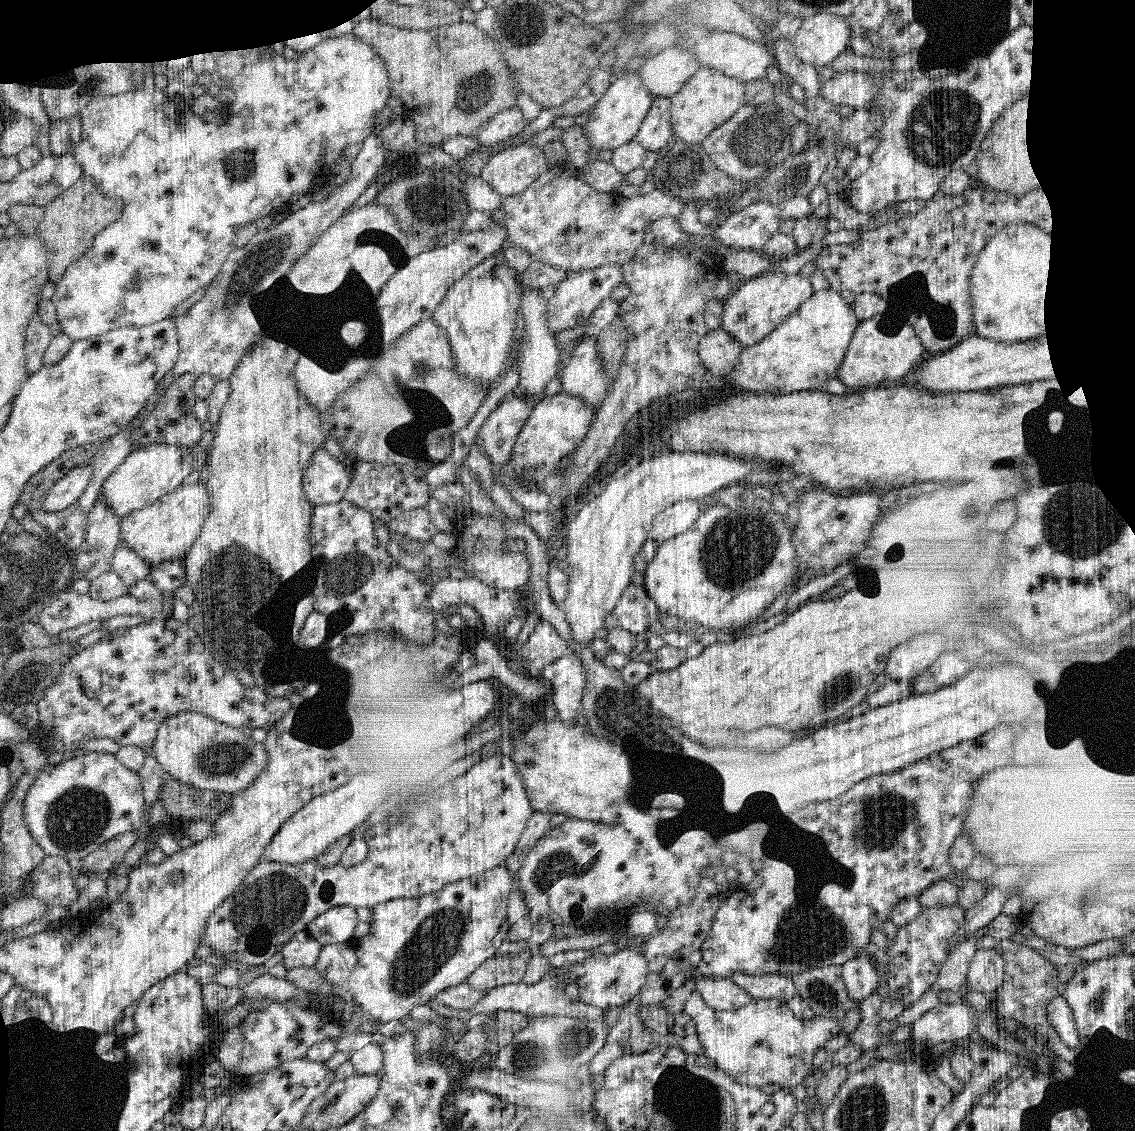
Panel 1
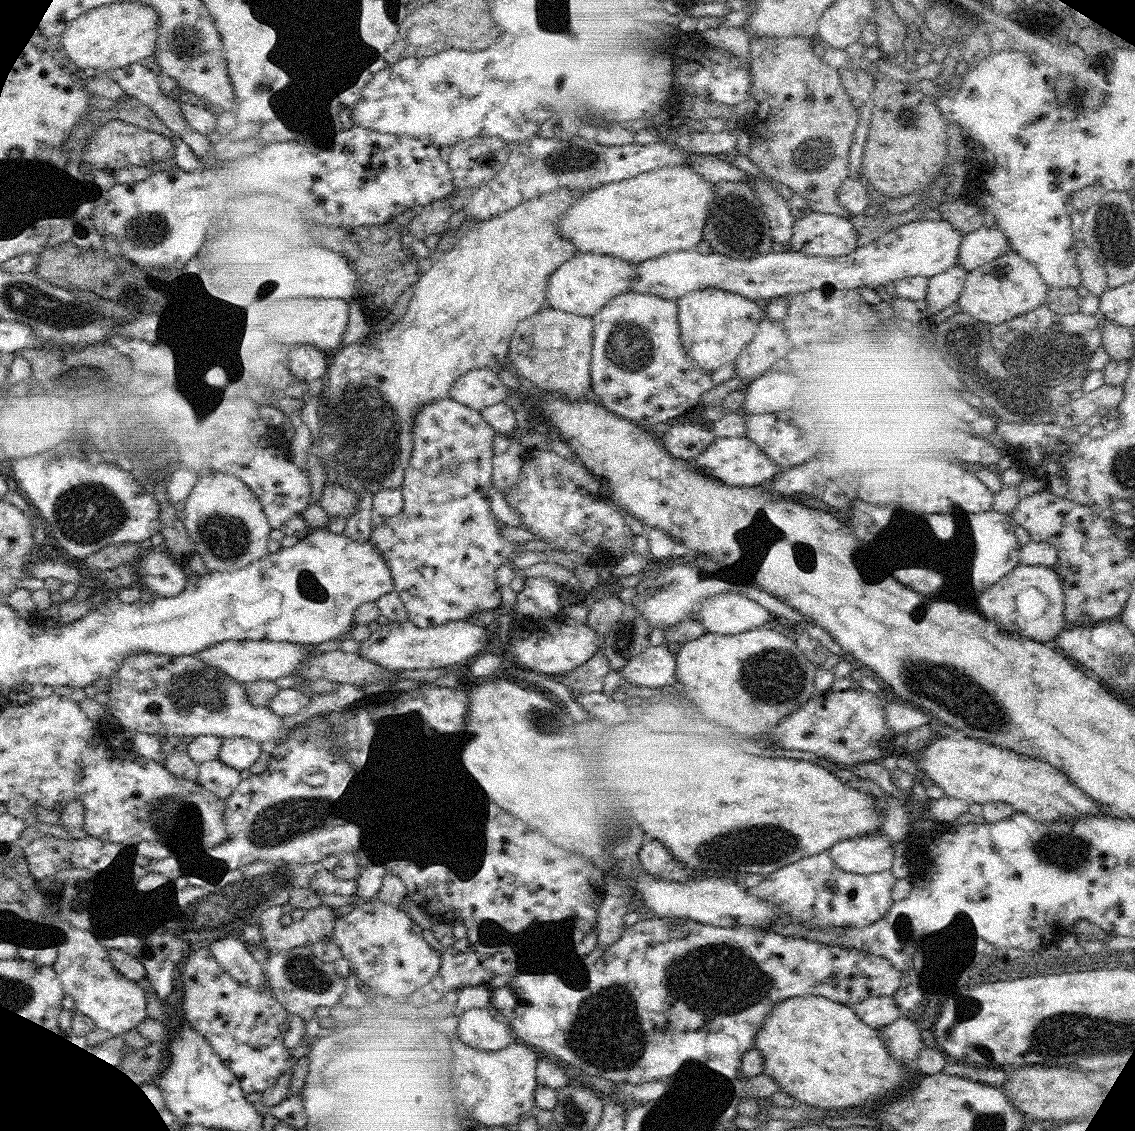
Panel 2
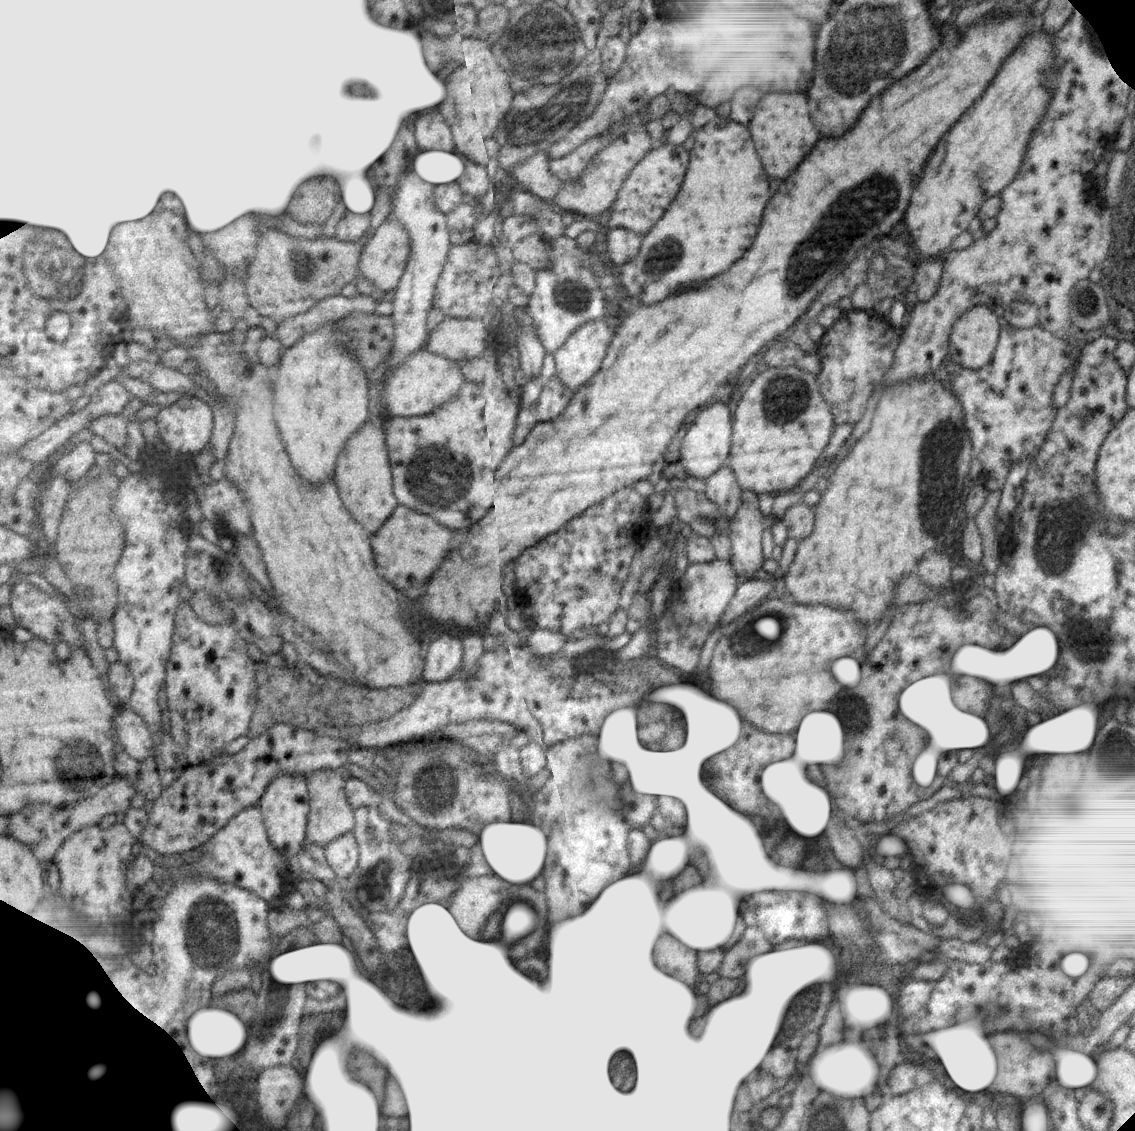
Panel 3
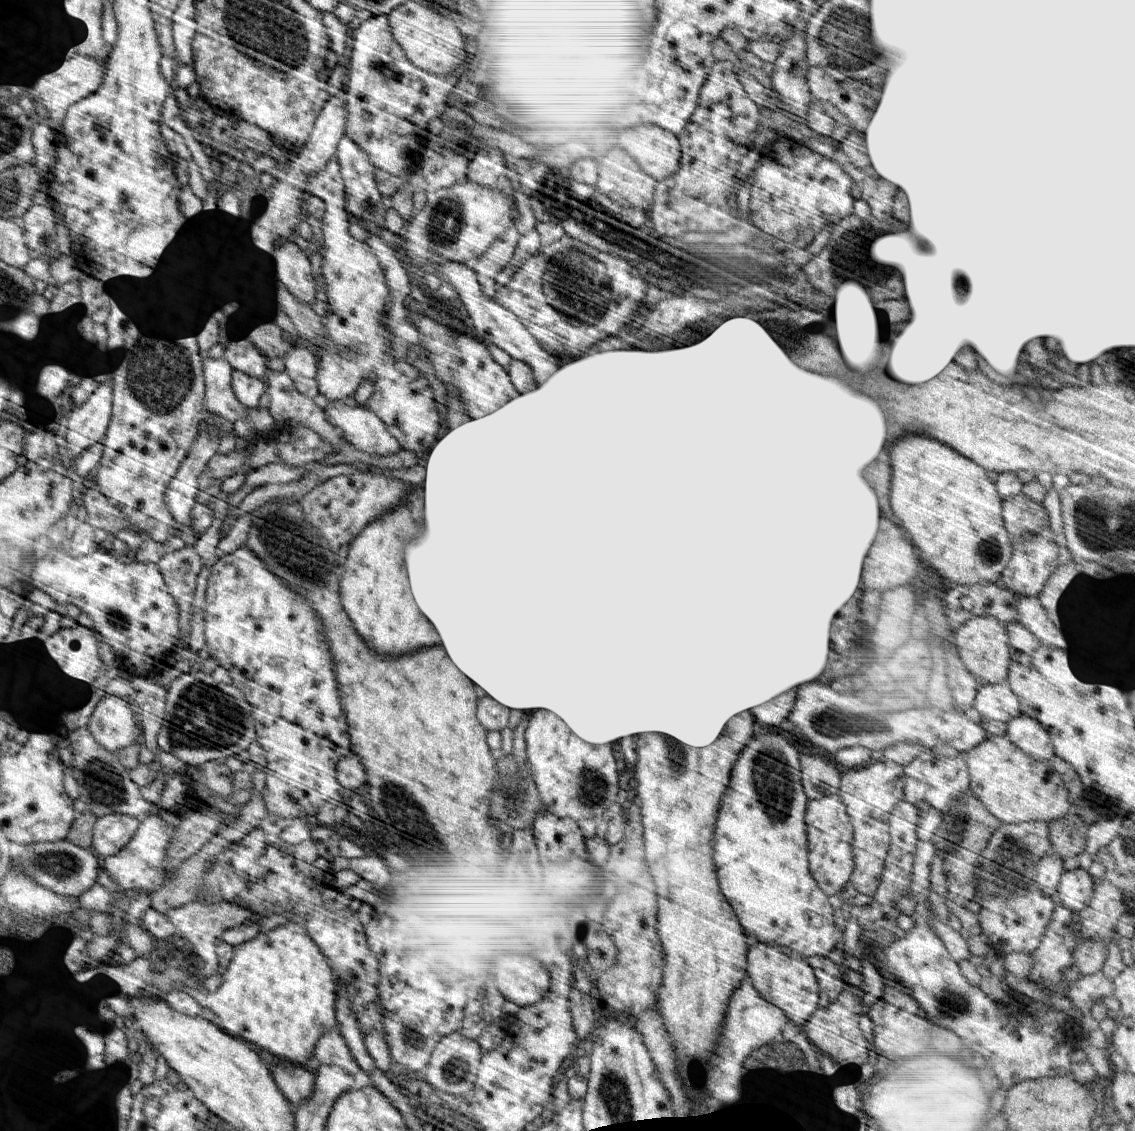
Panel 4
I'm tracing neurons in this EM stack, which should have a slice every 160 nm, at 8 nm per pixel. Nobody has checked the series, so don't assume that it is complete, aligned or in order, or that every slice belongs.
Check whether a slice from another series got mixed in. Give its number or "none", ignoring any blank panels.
none

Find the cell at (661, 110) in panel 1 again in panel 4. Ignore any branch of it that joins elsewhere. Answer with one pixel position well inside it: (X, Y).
(834, 721)

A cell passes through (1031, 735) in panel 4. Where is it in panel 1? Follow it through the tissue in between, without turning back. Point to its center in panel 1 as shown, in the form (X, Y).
(666, 73)

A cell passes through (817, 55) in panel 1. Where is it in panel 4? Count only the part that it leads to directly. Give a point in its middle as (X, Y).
(1076, 890)

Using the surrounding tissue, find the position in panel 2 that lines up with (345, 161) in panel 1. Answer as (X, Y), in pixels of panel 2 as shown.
(685, 133)

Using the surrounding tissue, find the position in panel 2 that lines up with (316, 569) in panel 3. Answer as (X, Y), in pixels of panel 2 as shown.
(514, 249)

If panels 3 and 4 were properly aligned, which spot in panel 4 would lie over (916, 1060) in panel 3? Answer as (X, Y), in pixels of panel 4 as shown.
(19, 427)

